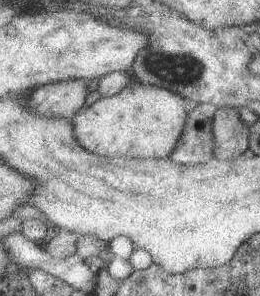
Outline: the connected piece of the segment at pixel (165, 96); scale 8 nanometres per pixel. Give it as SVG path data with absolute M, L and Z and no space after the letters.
M132 79L118 95L100 97L72 122L78 141L89 152L111 158L169 159L185 134L193 106L179 93Z

